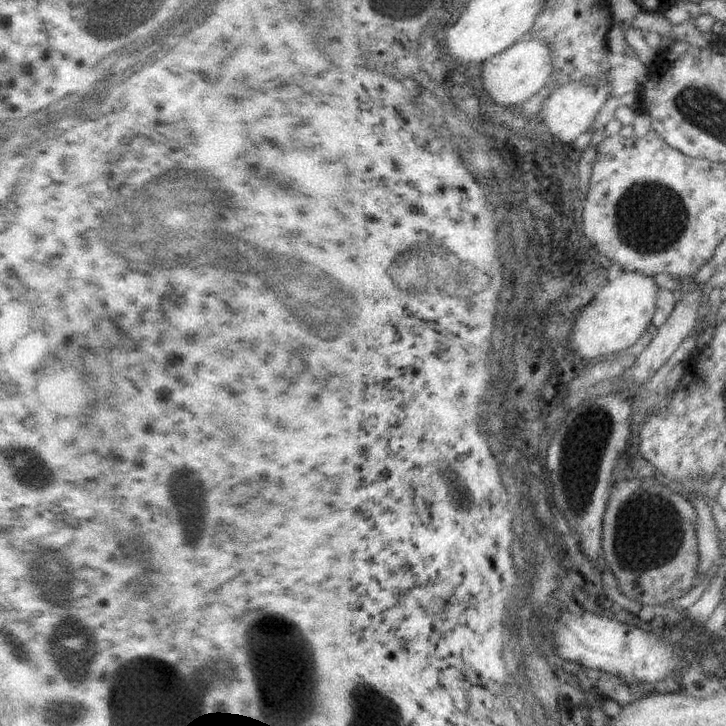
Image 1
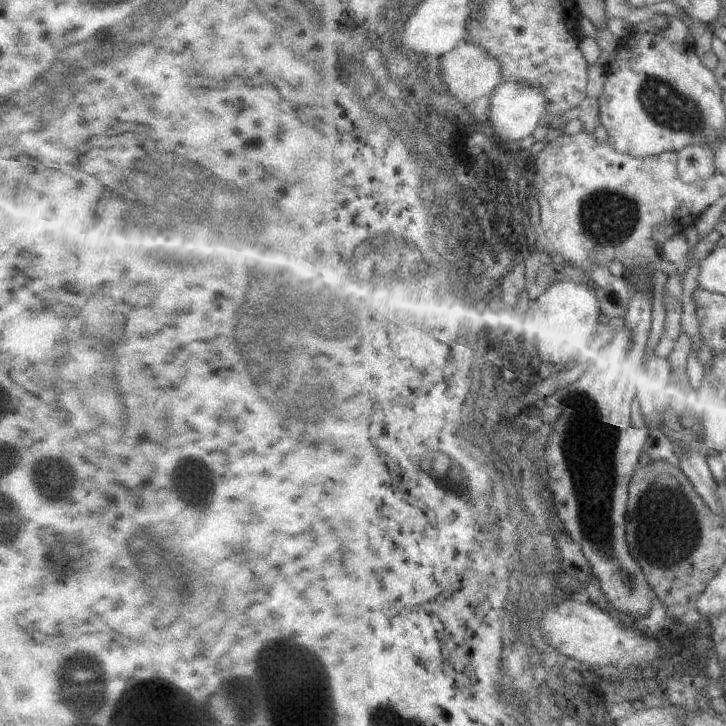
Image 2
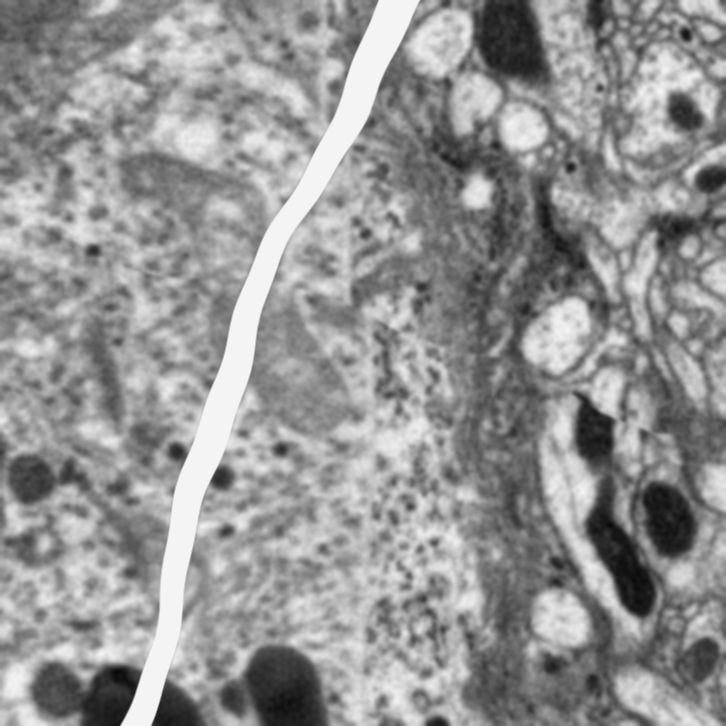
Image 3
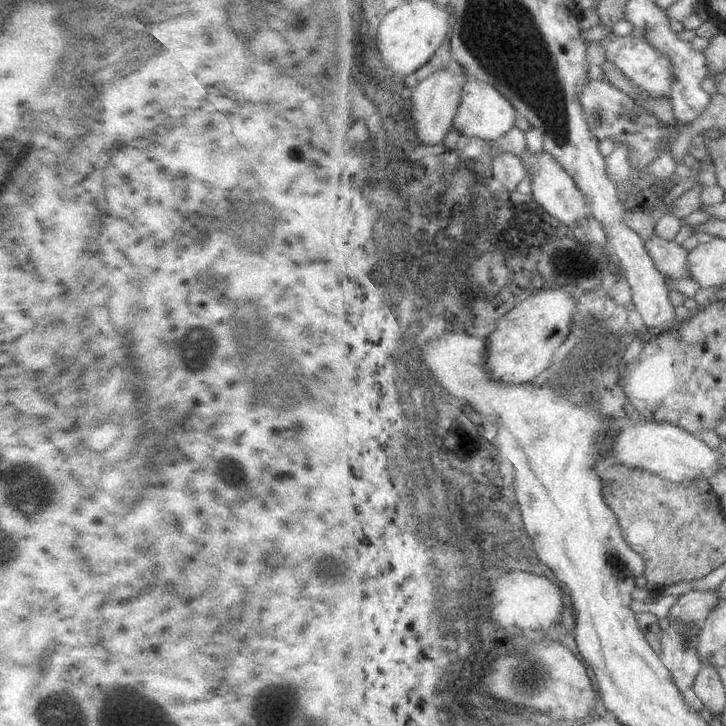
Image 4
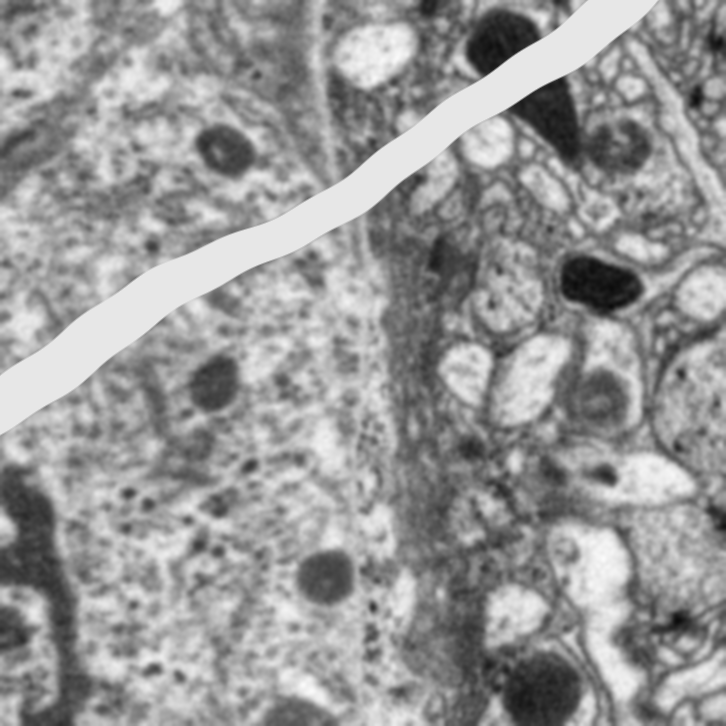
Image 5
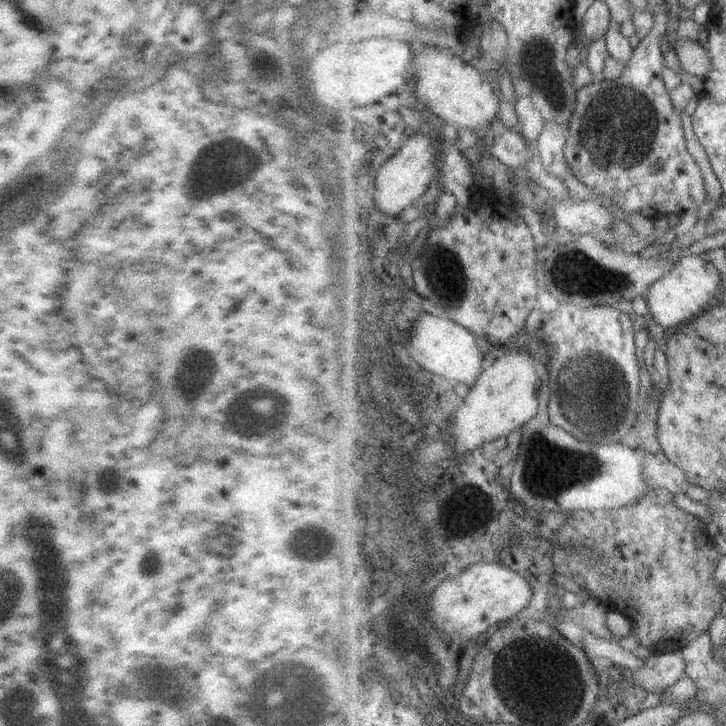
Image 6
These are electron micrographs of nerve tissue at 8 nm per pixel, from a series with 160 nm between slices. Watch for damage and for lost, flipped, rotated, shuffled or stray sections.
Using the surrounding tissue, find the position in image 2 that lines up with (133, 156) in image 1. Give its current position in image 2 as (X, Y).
(118, 149)

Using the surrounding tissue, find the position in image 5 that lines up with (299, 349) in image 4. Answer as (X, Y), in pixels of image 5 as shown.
(322, 368)

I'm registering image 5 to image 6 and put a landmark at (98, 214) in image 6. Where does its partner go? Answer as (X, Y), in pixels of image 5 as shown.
(94, 184)

